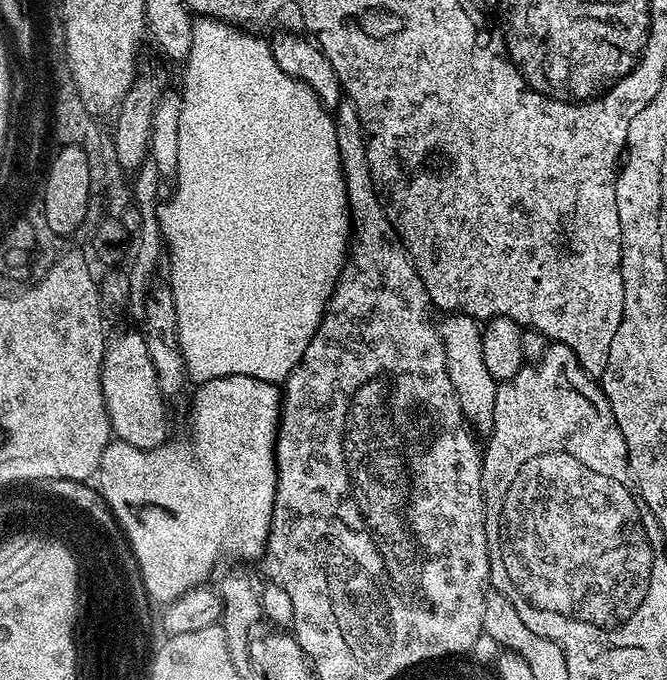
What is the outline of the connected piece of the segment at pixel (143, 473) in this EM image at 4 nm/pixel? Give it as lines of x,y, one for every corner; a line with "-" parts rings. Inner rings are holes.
234,374
230,377
220,377
213,381
201,383
192,396
192,413
188,416
188,440
169,439
156,448
139,448
119,442
109,442
100,459
98,469
98,491
108,504
109,510
120,525
125,539
136,558
140,568
141,580
145,590
153,601
160,606
167,606
186,594
194,586
204,586
209,583
208,575
219,566
223,560
256,560
265,555
270,534
270,522
274,514
274,498
276,497
276,429
280,427
280,406
282,392
279,387
265,380
250,378
246,374

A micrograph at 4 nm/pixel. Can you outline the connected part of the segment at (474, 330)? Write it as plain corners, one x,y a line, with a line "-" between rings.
448,314
443,317
444,321
439,321
438,331
440,334
440,341
442,342
442,346
446,350
446,370
450,376
450,382
454,384
454,394
458,394
458,402
460,403
460,409
462,410
462,414
464,415
464,419
466,421
467,427
471,429
473,433
479,434
487,434
491,432
492,427
494,426
494,398
496,397
496,385
497,380
494,378
490,378
490,370
486,370
486,362
482,359
482,328
481,325
477,322
476,319
472,316
461,316
459,314

